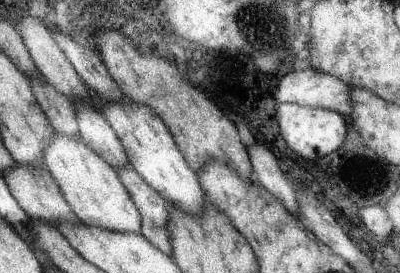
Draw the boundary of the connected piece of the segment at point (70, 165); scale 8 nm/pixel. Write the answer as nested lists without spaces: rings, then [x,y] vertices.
[[[55,131],[45,152],[45,162],[46,170],[58,183],[62,194],[83,223],[112,231],[141,232],[141,214],[126,185],[114,167],[86,143]]]

